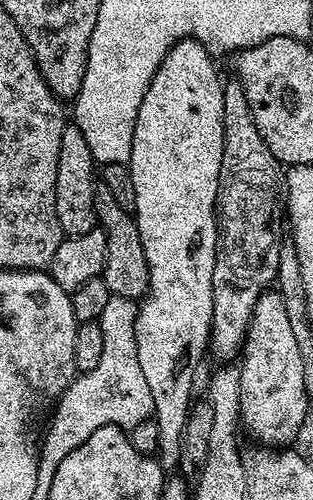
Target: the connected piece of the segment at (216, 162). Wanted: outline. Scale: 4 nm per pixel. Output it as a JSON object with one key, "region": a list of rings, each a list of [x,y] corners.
{"region":[[[193,38],[179,40],[167,52],[155,72],[133,133],[131,156],[127,163],[135,184],[131,210],[137,219],[143,252],[147,252],[149,290],[140,299],[135,324],[137,366],[147,379],[153,401],[152,421],[159,428],[156,459],[162,470],[172,471],[181,458],[183,424],[195,401],[193,377],[201,357],[209,350],[209,329],[213,319],[213,269],[217,255],[217,181],[223,164],[223,78],[217,75],[209,47]]]}

